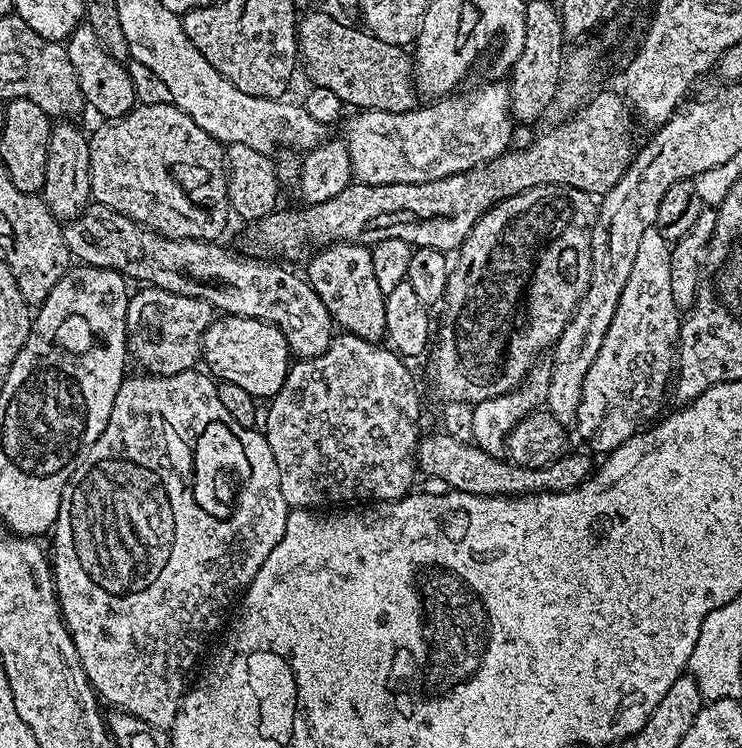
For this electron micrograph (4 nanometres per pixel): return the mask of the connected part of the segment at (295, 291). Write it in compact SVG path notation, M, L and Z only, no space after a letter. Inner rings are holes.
M95 202L89 203L82 215L77 216L75 220L67 221L63 225L63 230L68 251L75 259L77 256L80 264L89 264L95 268L109 268L122 273L129 281L144 280L140 282L154 288L170 290L179 296L202 298L212 305L213 309L230 316L265 320L278 330L282 330L288 343L288 351L293 357L309 360L320 356L332 345L334 321L326 310L322 298L318 298L318 294L310 287L303 275L295 276L290 269L283 268L283 266L288 267L283 263L241 254L239 251L231 252L230 249L223 248L220 242L211 240L166 238L162 234L152 232L143 224L126 218L126 214L118 214Z

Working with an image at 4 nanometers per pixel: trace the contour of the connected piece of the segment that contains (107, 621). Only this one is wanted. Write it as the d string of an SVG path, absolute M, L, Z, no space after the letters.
M207 371L179 372L173 376L136 375L140 376L125 375L114 398L106 430L102 430L100 437L90 445L80 460L78 470L74 470L68 485L64 487L54 525L56 537L50 547L50 563L56 581L60 615L64 618L64 625L72 636L80 665L84 667L84 673L88 675L97 697L101 701L109 700L113 709L129 712L150 726L168 730L176 720L176 713L180 711L184 693L189 687L188 671L195 666L196 659L203 654L212 635L223 626L232 603L235 600L237 603L242 590L247 589L254 574L258 574L262 562L270 558L270 550L282 542L290 509L282 498L278 462L274 462L268 439L263 431L238 426L238 422L230 418L230 413L218 398L217 381Z

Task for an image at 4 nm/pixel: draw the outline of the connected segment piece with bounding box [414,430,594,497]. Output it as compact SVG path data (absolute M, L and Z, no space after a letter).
M436 430L433 436L425 435L417 443L415 463L419 471L447 486L454 492L465 492L475 496L527 496L530 492L565 492L577 488L583 480L587 480L594 471L594 460L591 455L583 456L575 450L559 456L550 466L541 468L523 468L512 463L504 456L486 454L477 444L458 442L458 438L450 438L442 430Z

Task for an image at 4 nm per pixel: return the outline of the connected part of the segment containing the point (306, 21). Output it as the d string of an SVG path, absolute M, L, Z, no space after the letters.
M308 12L299 17L296 26L296 47L302 72L317 88L338 94L352 110L370 112L408 112L417 107L418 85L414 79L414 60L403 47L372 35L363 27L351 28L335 20L328 12Z

